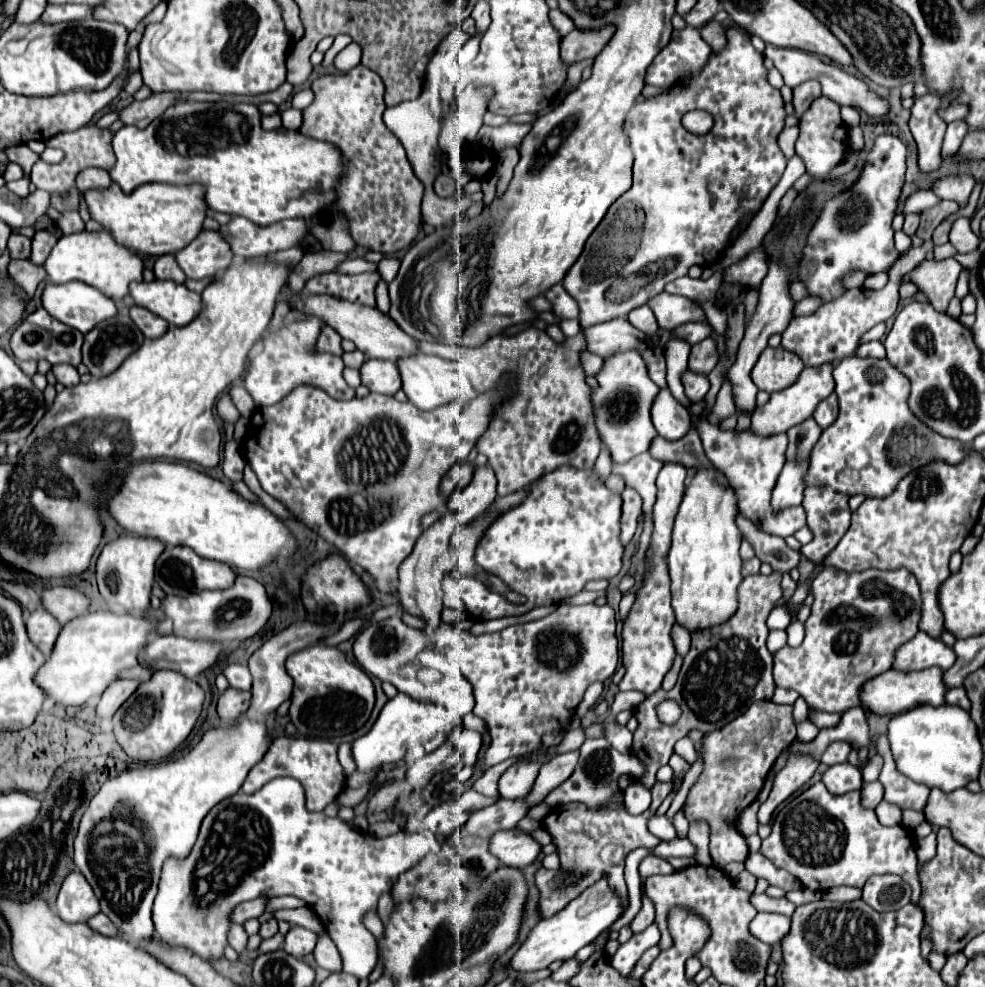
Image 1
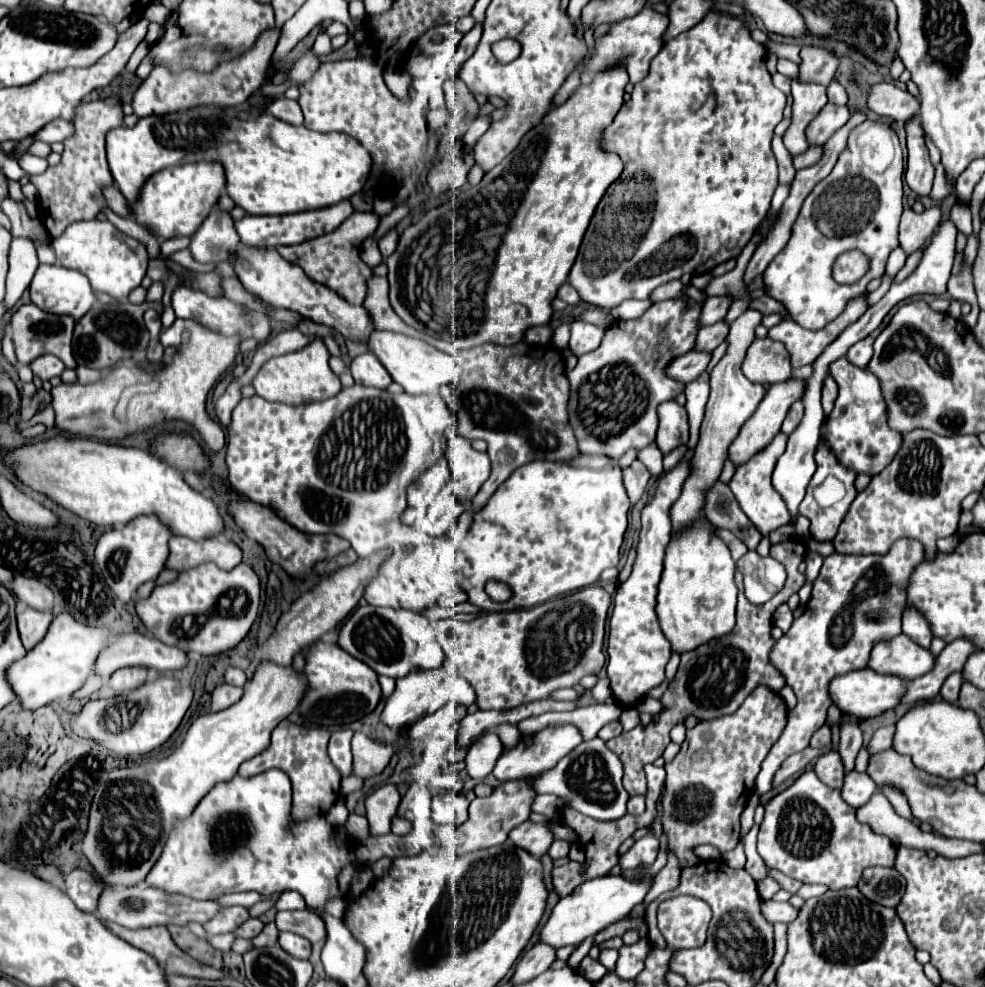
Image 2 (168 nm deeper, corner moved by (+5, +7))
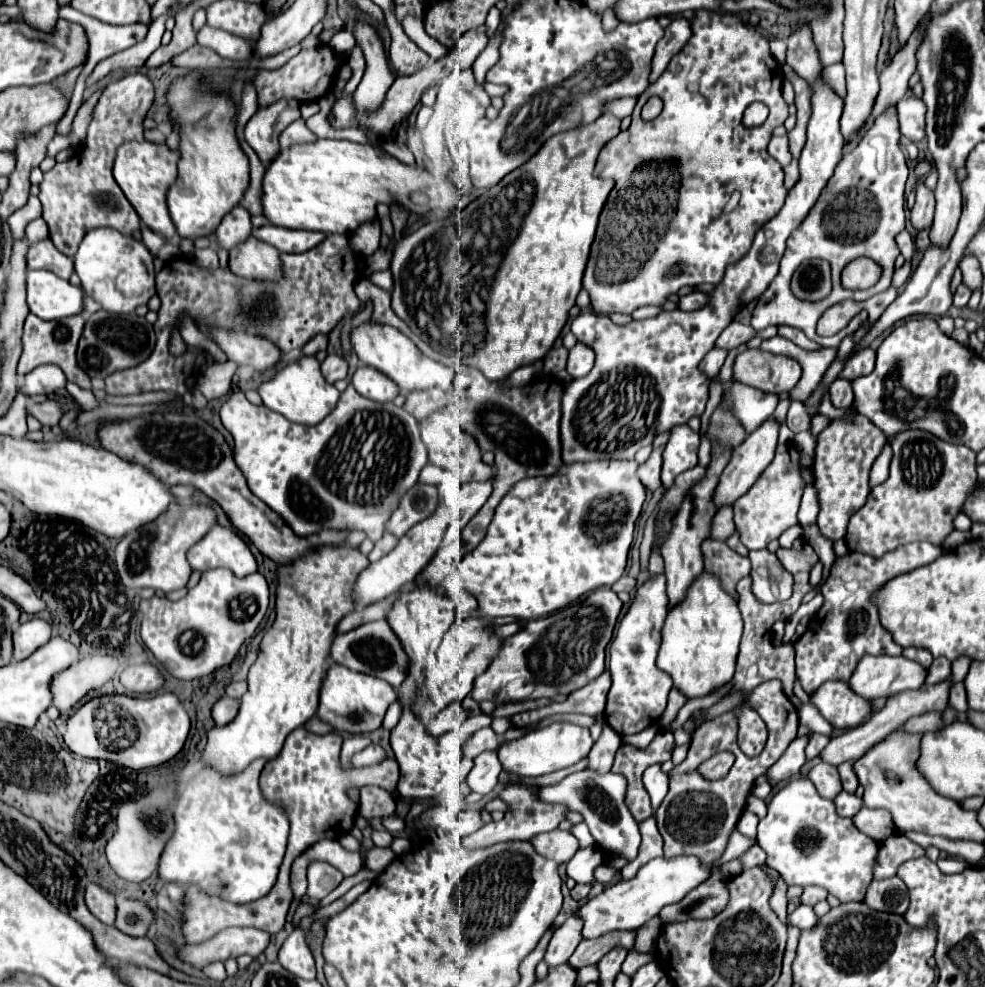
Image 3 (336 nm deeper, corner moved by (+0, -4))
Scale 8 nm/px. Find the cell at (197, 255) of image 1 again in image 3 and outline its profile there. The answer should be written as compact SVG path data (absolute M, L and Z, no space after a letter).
M239 204L235 206L219 224L219 228L215 230L217 232L217 240L219 240L219 246L231 250L235 244L243 242L249 238L251 234L251 228L249 226L251 222L251 214Z

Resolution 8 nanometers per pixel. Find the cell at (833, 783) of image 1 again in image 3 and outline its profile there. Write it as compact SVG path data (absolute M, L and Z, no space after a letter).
M819 762L817 766L813 766L809 772L809 780L815 784L819 796L827 800L833 800L843 790L837 768L827 762Z

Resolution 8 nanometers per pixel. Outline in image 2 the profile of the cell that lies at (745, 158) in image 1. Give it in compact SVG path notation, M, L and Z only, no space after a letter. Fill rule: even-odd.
M712 9L706 15L706 19L702 19L698 25L694 25L690 31L670 39L662 47L662 51L652 59L648 77L634 85L630 99L620 107L620 111L614 117L614 121L610 123L610 127L606 127L606 131L602 133L604 147L614 153L620 153L620 157L624 161L624 171L622 171L620 179L610 185L604 199L598 203L596 213L594 213L590 227L584 235L584 241L580 245L580 253L570 269L568 283L578 291L580 299L584 303L590 303L590 305L596 305L602 309L614 309L624 299L650 299L650 293L656 287L660 287L672 279L680 279L686 273L690 273L690 275L708 273L716 265L720 265L722 261L738 257L738 253L742 251L742 245L746 245L746 241L750 241L750 233L754 233L754 229L764 221L770 201L772 201L772 195L774 195L774 189L778 187L778 163L776 163L770 143L774 137L774 127L782 121L784 107L786 107L786 95L772 85L772 77L766 71L766 49L762 43L756 43L750 37L750 31L744 27L744 23L740 19ZM648 185L654 191L654 201L652 201L650 209L648 209ZM598 235L608 235L608 239L610 239L608 251L598 249Z

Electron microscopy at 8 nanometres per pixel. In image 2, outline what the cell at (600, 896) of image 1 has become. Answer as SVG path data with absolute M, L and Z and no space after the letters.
M606 875L606 877L584 881L570 895L562 897L554 905L546 925L540 931L540 943L546 943L554 949L560 949L566 945L580 945L586 937L600 933L602 929L606 929L616 921L622 921L632 911L632 907L644 899L646 891L650 889L650 881L652 877L646 877L638 883L626 881L620 875Z

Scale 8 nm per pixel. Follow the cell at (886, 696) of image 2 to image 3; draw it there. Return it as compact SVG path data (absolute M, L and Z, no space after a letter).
M825 682L811 694L811 704L833 728L859 726L871 710L869 700L855 696L847 682Z

